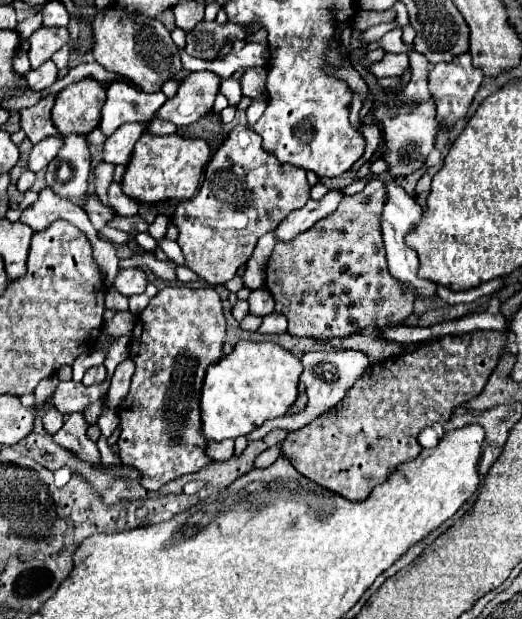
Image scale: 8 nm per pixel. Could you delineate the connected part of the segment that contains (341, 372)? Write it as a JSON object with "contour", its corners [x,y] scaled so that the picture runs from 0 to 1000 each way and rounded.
{"contour":[[[649,565],[649,569],[588,569],[577,575],[580,588],[580,604],[577,604],[577,620],[592,640],[588,656],[561,672],[542,672],[542,675],[523,675],[511,679],[504,688],[473,701],[473,711],[496,711],[523,691],[550,691],[550,695],[569,695],[580,691],[588,682],[603,679],[611,669],[626,666],[626,659],[638,659],[661,637],[665,630],[688,614],[688,607],[711,591],[707,578],[695,569],[676,569],[676,565]]]}

